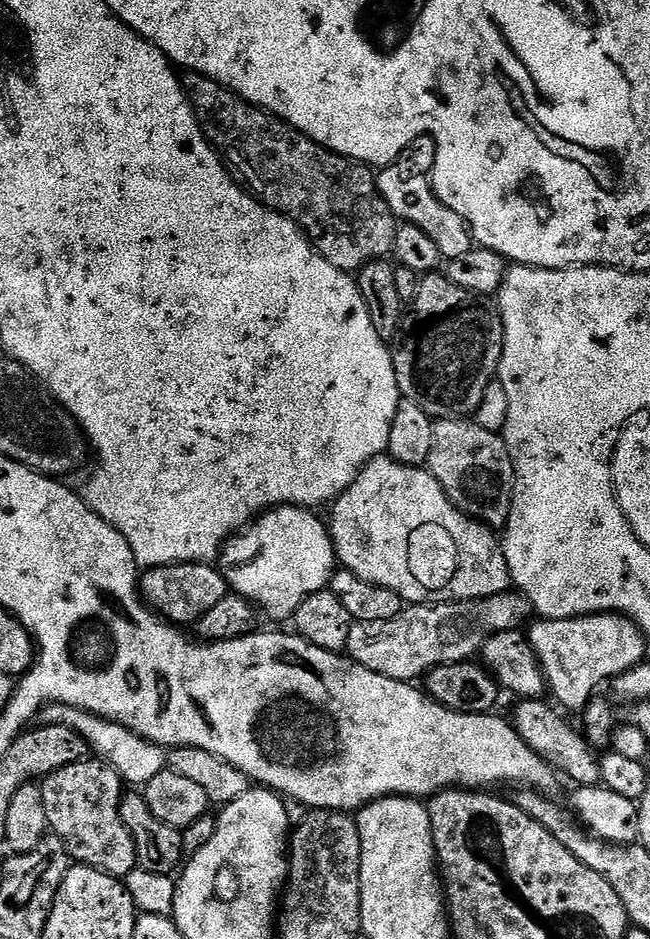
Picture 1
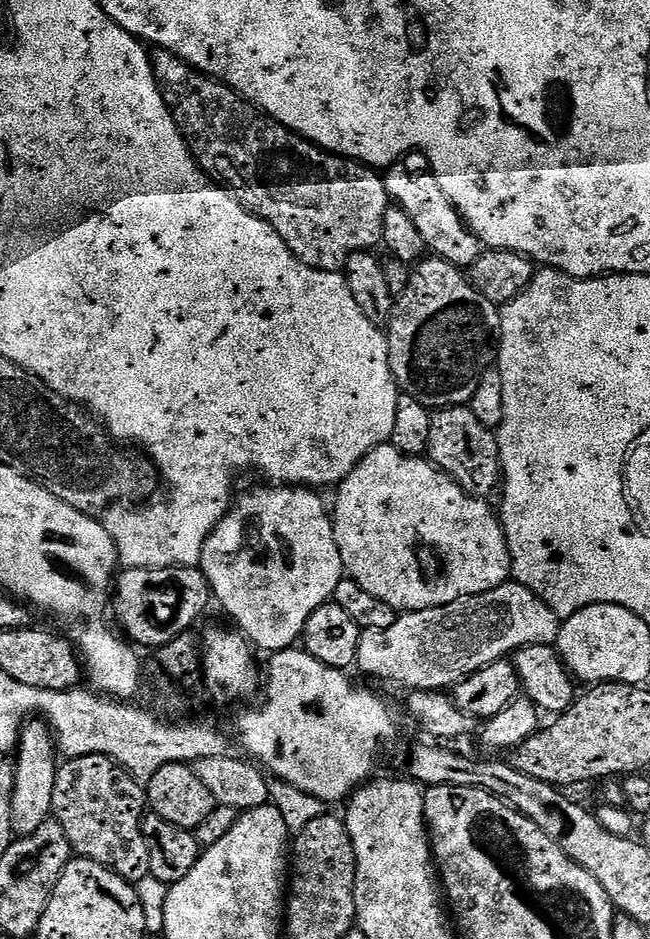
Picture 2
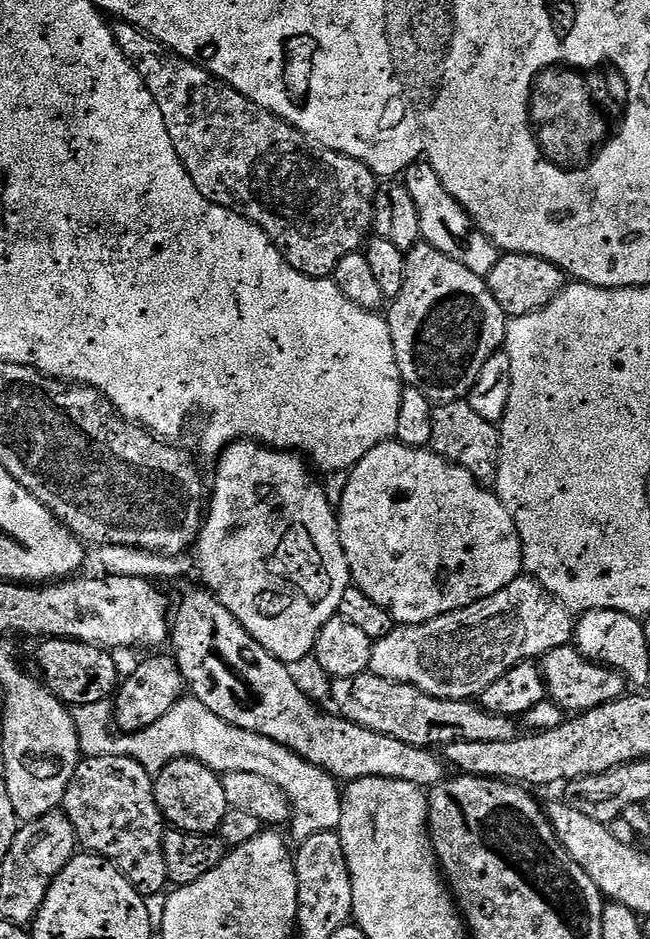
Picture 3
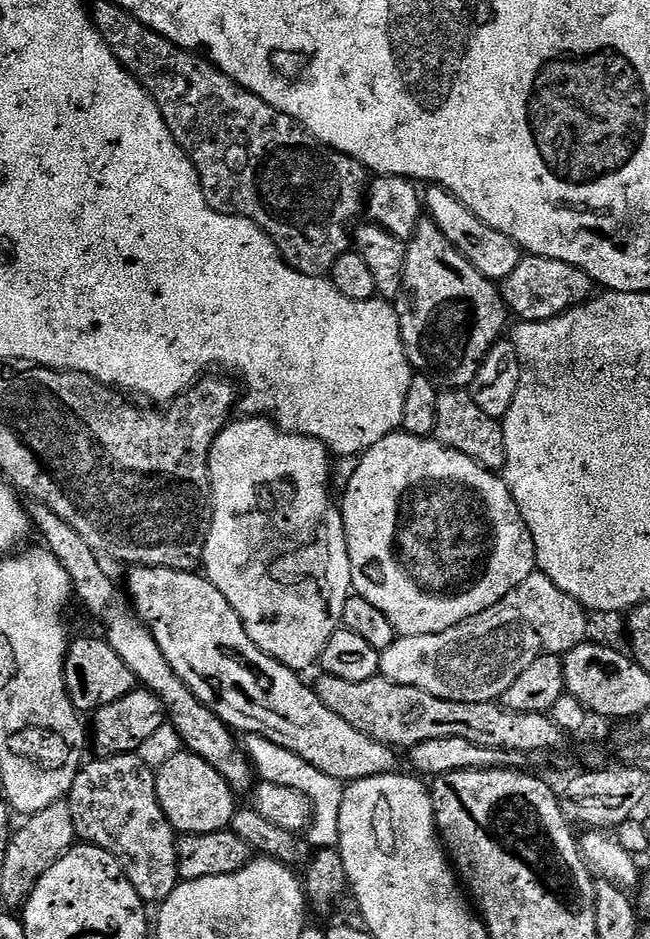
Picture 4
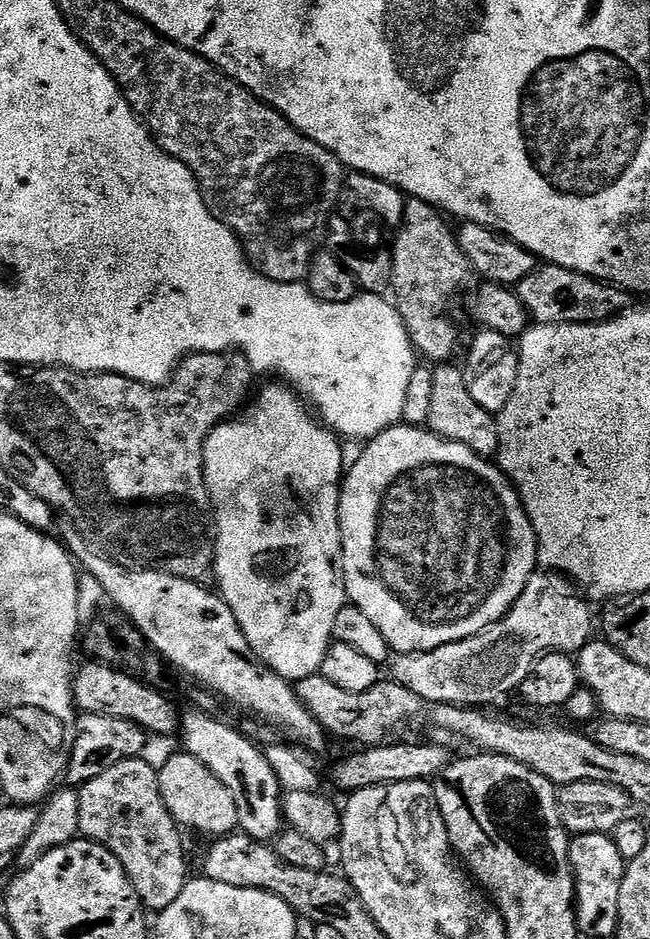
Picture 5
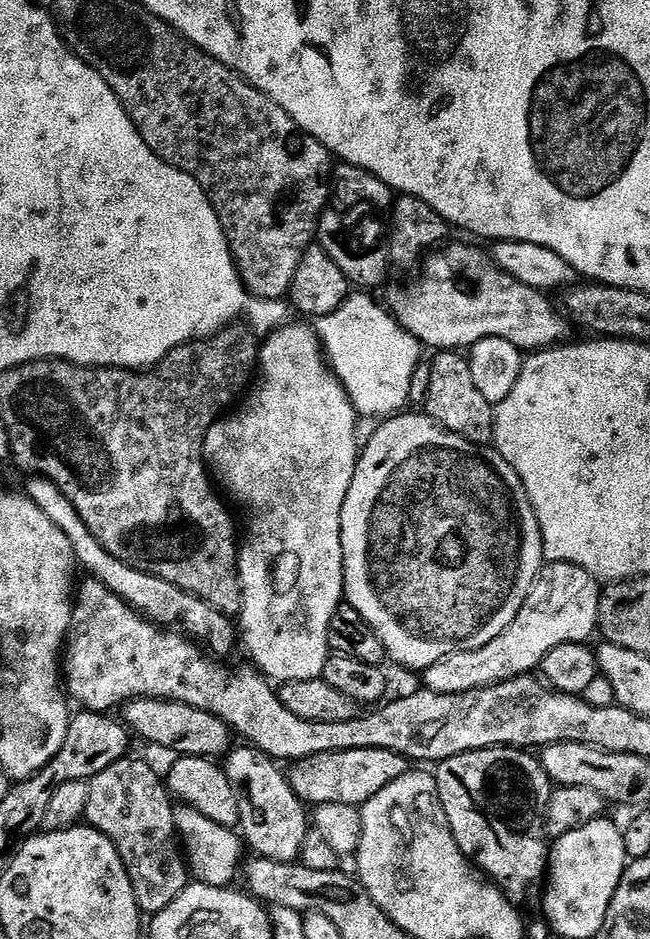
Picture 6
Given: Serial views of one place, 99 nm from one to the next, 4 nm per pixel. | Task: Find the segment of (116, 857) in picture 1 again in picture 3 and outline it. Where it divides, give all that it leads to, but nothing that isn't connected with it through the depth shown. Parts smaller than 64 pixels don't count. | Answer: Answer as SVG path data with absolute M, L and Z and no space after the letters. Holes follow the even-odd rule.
M119 754L81 759L74 778L70 778L70 786L66 786L62 811L70 818L70 826L74 826L77 845L109 860L142 894L163 893L169 887L164 853L166 821L154 798L153 773L147 772L137 760Z

